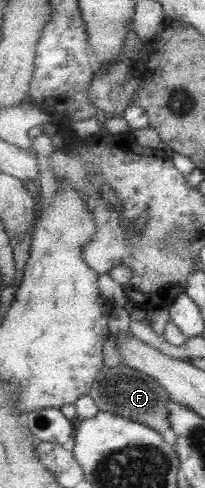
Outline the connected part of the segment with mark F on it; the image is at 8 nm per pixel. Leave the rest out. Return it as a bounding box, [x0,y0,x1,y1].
[90,363,174,441]

